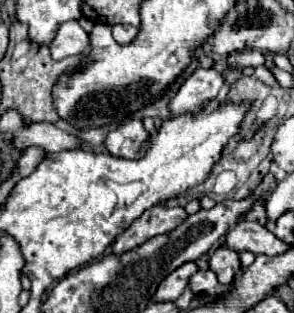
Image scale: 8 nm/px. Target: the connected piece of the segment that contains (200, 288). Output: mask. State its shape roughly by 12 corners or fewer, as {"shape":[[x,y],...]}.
{"shape":[[198,270],[190,288],[194,294],[216,296],[222,286],[212,270]]}

